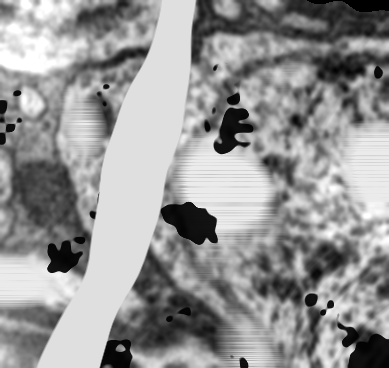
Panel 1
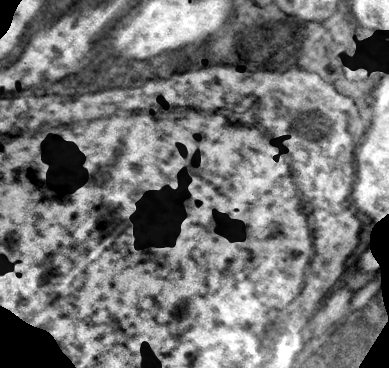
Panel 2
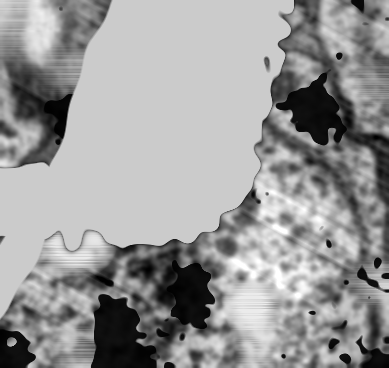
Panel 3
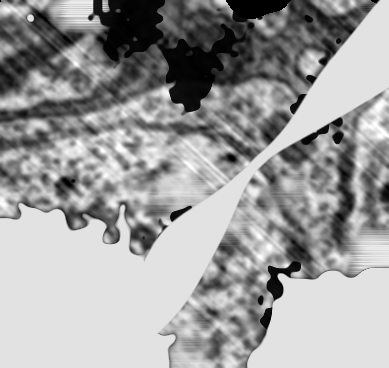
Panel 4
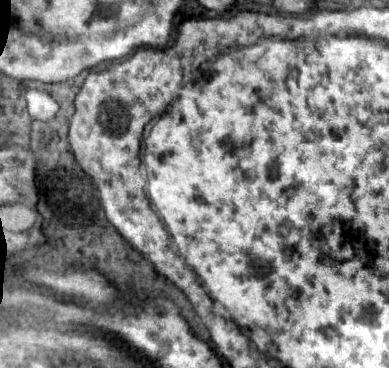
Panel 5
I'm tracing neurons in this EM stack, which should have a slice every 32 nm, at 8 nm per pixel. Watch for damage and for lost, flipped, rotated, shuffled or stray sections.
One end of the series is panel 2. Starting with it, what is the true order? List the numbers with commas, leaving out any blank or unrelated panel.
2, 1, 3, 5, 4

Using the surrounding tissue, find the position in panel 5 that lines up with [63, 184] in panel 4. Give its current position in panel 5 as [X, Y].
[261, 272]

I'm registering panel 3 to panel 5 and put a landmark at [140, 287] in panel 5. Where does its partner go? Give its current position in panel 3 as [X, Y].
[56, 93]

